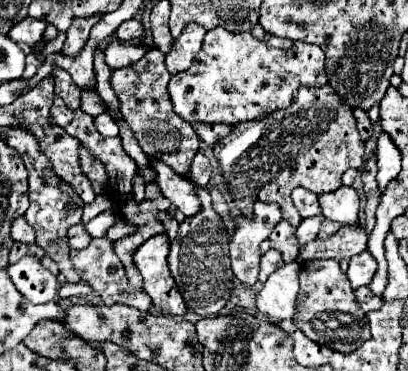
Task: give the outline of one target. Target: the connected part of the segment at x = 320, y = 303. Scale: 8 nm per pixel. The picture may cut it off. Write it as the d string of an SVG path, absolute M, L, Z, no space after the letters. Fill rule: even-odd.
M313 259L301 263L299 281L301 287L297 295L297 313L293 317L293 323L301 327L305 337L339 353L353 353L357 347L361 347L361 343L365 343L365 339L369 339L367 315L365 311L361 311L361 307L357 307L349 279L345 273L341 273L335 259Z

